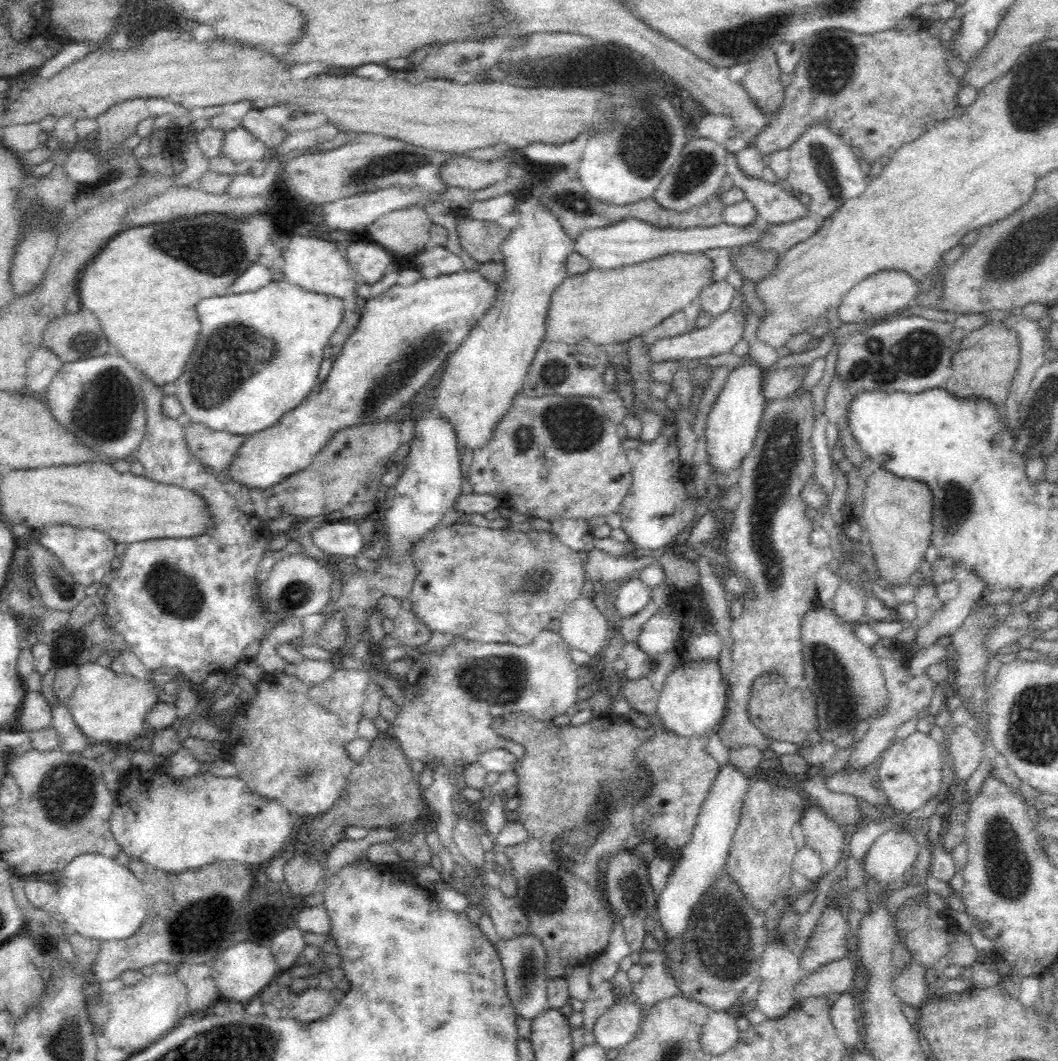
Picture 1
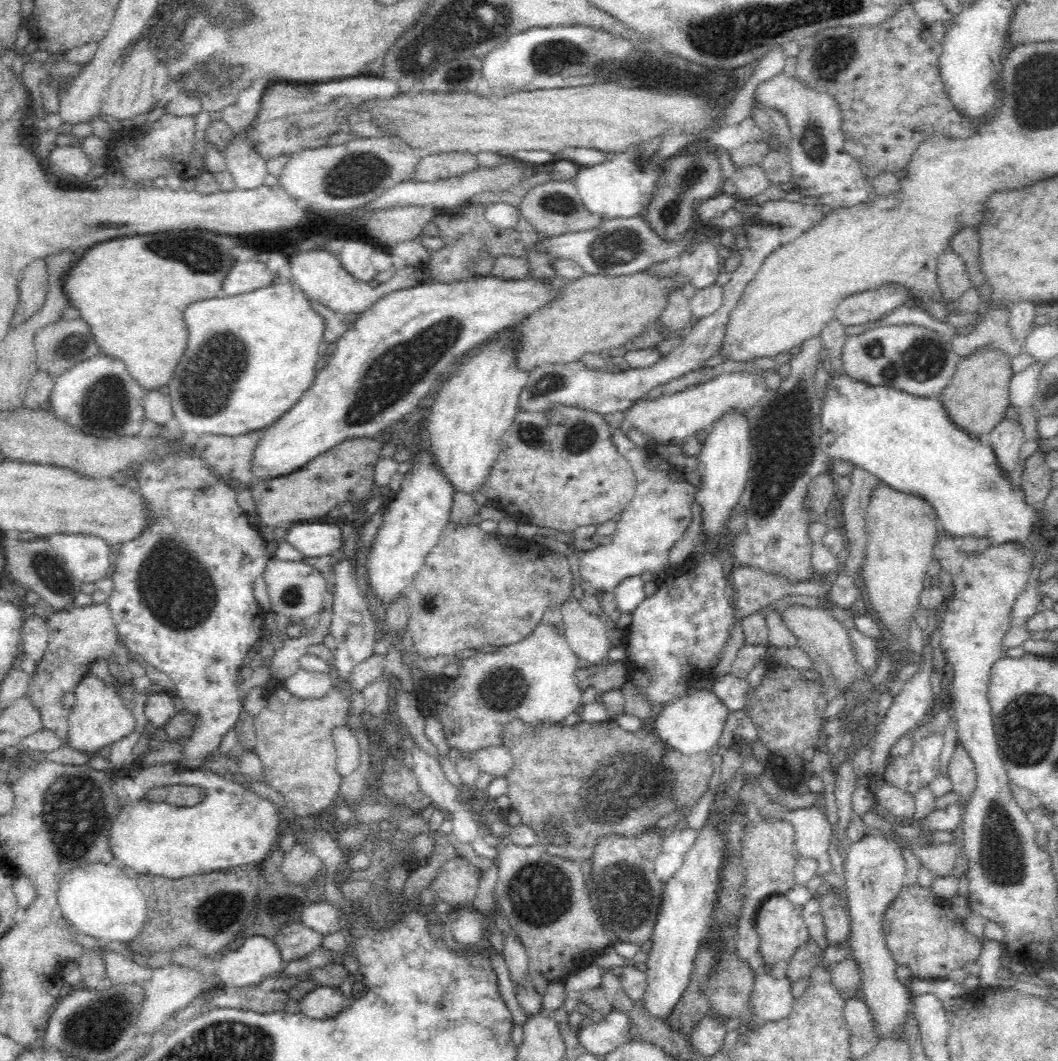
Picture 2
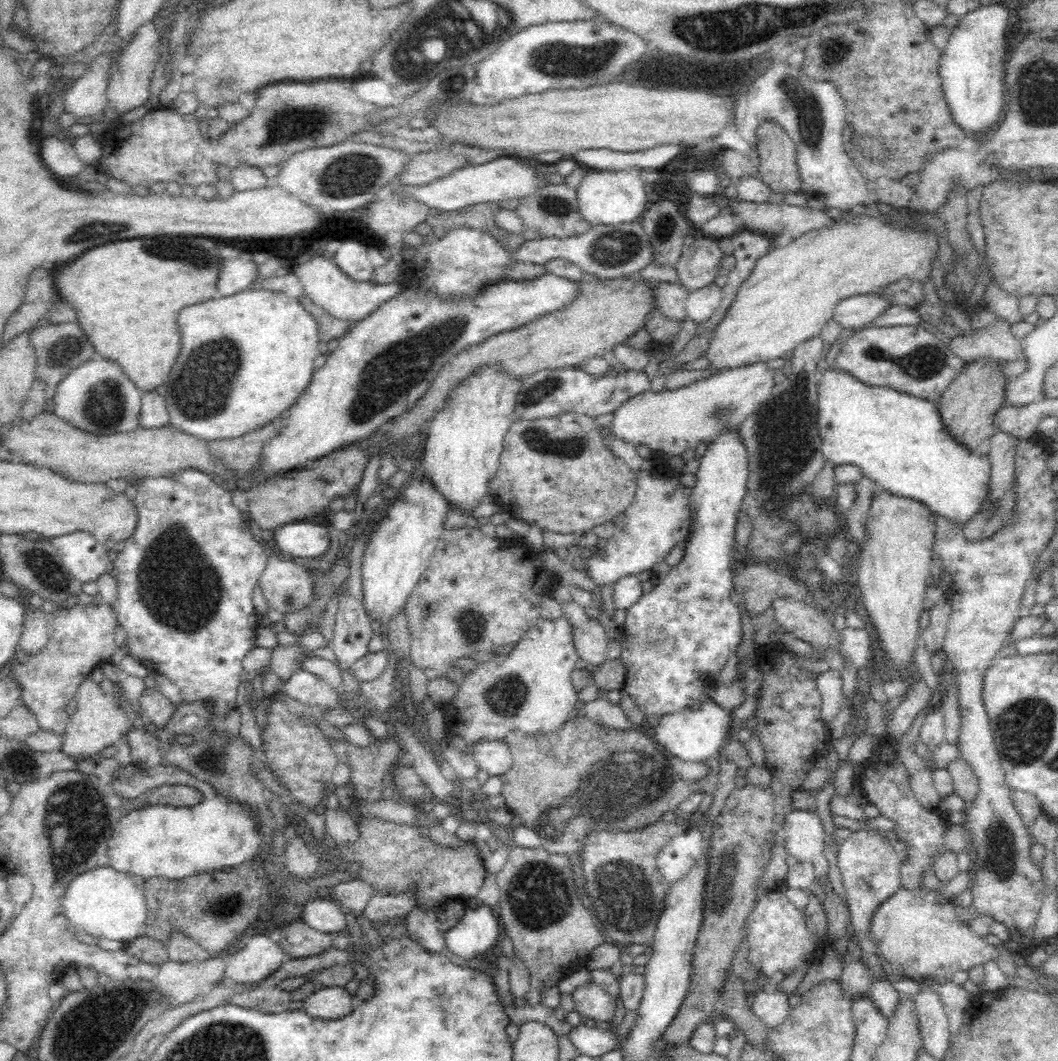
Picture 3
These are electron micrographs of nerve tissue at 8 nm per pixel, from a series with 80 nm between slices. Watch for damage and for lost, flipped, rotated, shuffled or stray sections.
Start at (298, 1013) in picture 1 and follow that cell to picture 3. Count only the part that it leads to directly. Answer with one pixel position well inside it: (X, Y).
(328, 1003)

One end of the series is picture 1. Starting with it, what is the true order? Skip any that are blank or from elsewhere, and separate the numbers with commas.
1, 2, 3

